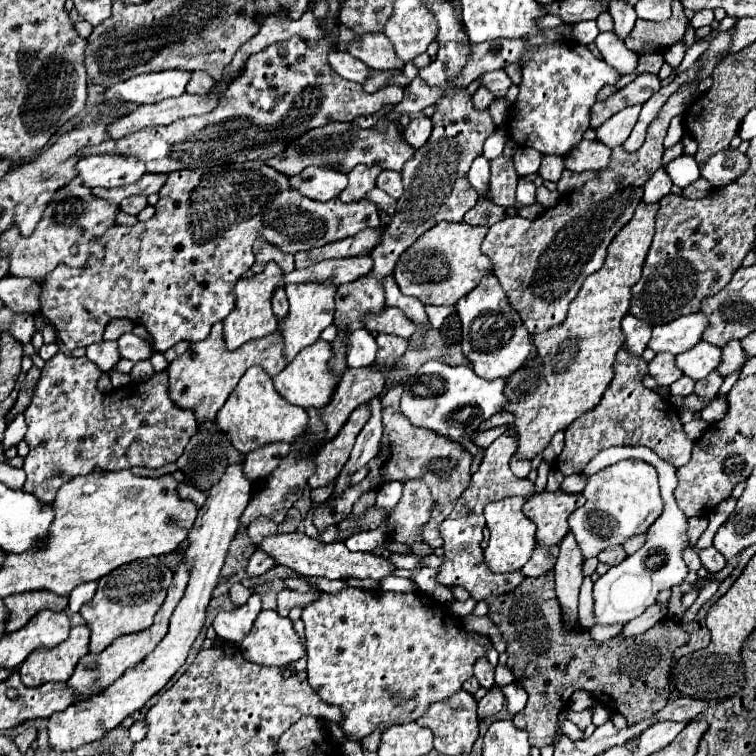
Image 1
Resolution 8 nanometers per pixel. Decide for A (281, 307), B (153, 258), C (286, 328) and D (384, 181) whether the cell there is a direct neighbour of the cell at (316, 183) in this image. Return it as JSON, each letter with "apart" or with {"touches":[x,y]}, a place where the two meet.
{"A":"apart","B":{"touches":[306,196]},"C":"apart","D":"apart"}

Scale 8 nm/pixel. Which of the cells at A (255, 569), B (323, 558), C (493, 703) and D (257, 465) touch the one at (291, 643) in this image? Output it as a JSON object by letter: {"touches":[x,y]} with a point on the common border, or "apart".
{"A":"apart","B":"apart","C":"apart","D":"apart"}

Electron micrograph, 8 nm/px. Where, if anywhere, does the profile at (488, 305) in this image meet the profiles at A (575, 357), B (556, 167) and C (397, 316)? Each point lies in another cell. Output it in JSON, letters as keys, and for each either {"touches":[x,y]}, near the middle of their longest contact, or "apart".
{"A":{"touches":[526,358]},"B":"apart","C":"apart"}

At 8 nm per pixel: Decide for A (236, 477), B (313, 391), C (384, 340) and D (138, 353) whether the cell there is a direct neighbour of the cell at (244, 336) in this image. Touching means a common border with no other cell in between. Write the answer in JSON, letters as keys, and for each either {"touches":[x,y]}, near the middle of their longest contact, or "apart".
{"A":"apart","B":"apart","C":"apart","D":"apart"}

